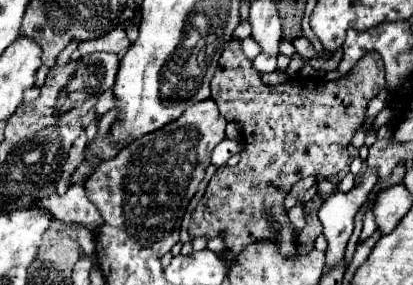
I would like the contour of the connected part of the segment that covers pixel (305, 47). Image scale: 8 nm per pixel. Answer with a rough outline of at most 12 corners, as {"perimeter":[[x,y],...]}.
{"perimeter":[[306,37],[294,39],[296,51],[306,59],[330,59],[332,53],[318,51]]}

